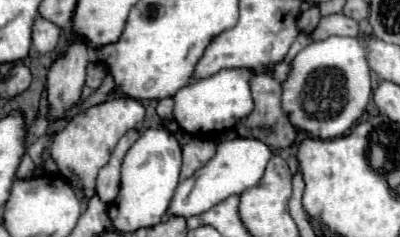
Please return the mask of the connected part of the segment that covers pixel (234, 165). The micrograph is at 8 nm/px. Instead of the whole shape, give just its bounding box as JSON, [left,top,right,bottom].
[166,138,272,218]

